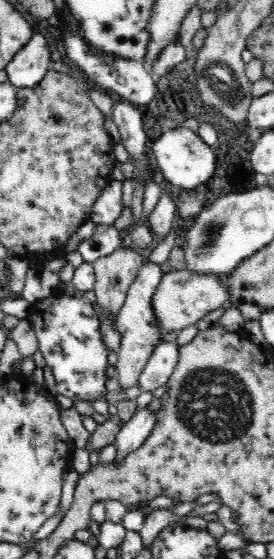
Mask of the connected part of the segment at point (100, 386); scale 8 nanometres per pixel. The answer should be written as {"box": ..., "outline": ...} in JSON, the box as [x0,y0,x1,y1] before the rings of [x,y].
{"box":[28,291,111,401],"outline":[[[59,291],[50,297],[46,297],[44,299],[37,300],[36,302],[31,303],[28,321],[31,323],[32,329],[34,329],[34,332],[36,333],[37,340],[39,341],[39,350],[42,352],[42,354],[44,354],[46,363],[52,370],[56,381],[55,387],[60,395],[69,397],[73,401],[78,399],[87,399],[93,401],[96,399],[100,399],[98,398],[100,395],[105,395],[106,392],[110,390],[111,374],[109,366],[106,365],[106,357],[109,353],[103,346],[103,341],[100,341],[100,320],[98,320],[98,315],[96,315],[92,304],[90,304],[88,301],[85,301],[83,297],[81,299],[73,298],[72,295],[66,296],[64,293],[61,293]]]}

